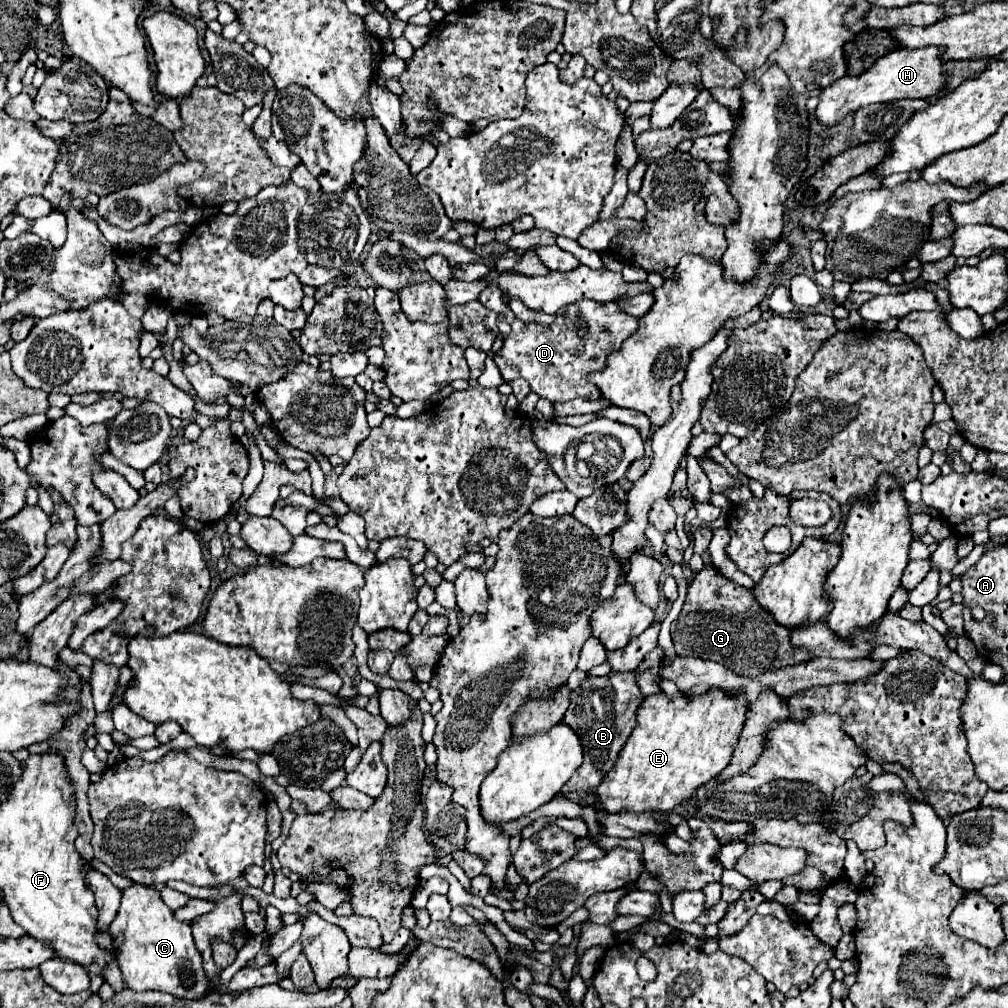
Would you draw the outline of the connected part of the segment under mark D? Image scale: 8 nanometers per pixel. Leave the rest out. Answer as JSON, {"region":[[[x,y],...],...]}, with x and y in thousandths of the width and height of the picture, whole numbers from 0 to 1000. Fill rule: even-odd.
{"region":[[[583,298],[569,300],[552,312],[546,323],[522,321],[512,317],[508,329],[500,333],[500,343],[490,355],[500,377],[520,375],[528,389],[546,399],[562,399],[571,393],[595,395],[593,383],[583,379],[583,367],[599,363],[599,347],[611,347],[623,331],[629,331],[633,315],[613,306],[613,315],[603,315],[603,304],[583,304]]]}

